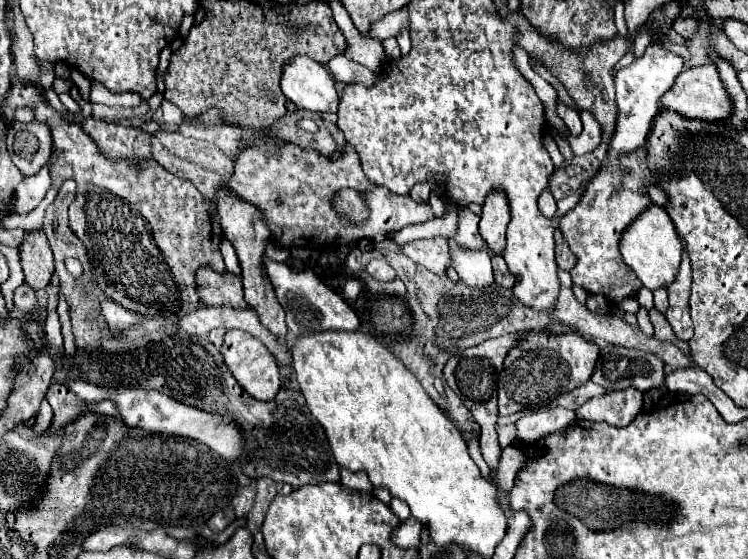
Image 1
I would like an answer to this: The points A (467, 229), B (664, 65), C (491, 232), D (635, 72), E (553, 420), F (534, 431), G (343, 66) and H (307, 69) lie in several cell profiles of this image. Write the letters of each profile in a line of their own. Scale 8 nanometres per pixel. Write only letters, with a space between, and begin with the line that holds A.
A
B D
C
E F
G
H

